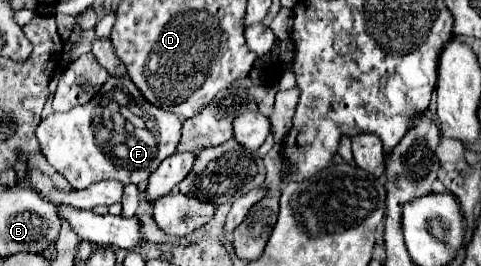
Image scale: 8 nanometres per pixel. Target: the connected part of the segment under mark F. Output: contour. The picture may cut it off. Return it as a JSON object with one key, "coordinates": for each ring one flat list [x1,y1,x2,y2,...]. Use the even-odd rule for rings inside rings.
{"coordinates":[[109,76,103,88,89,100,69,112,53,112,37,126,37,138,47,162,63,174,73,188,87,188,101,180,119,180,123,184,145,182,157,166,175,152,181,138,181,120,173,112,149,104,135,84,123,76],[123,92,127,116,111,116,111,104]]}

